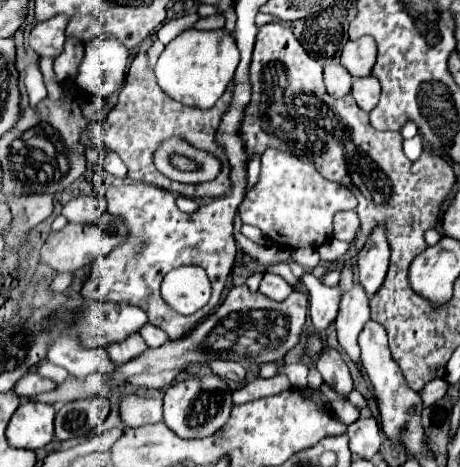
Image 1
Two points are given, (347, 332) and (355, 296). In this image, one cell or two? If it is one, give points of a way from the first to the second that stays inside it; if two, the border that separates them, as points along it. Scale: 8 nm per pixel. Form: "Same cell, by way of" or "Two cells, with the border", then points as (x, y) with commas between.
Same cell, by way of (352, 314)

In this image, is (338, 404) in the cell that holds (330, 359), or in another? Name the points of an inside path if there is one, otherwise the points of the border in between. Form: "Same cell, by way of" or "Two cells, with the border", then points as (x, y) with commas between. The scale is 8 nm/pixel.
Two cells, with the border (324, 384), (329, 385), (337, 393), (337, 396), (339, 396), (339, 398), (343, 398), (343, 400), (349, 400)

